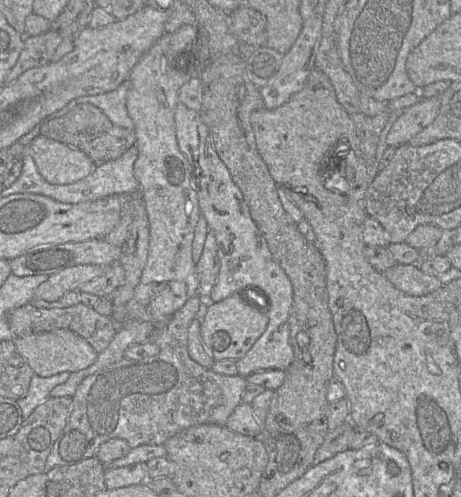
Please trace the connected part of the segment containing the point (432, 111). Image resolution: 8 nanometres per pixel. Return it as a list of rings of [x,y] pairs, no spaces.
[[[440,97],[422,98],[402,112],[387,135],[387,145],[398,147],[430,125],[440,109]]]

